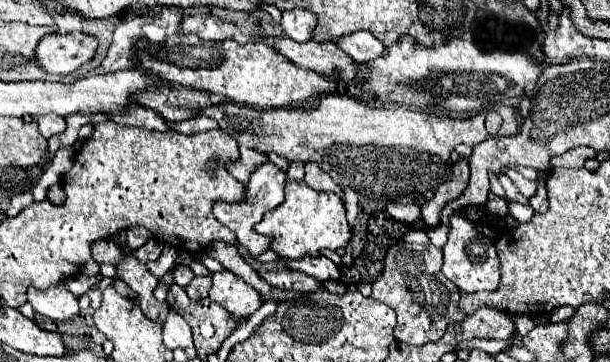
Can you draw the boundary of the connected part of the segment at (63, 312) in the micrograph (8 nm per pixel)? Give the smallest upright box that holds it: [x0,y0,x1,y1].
[29,284,79,320]

